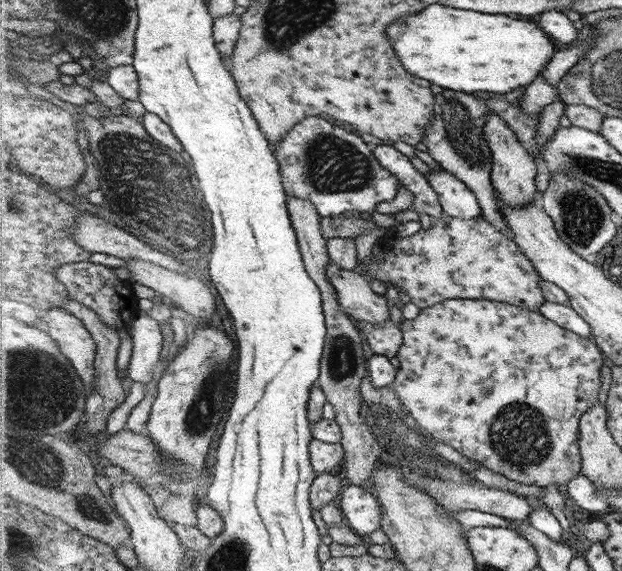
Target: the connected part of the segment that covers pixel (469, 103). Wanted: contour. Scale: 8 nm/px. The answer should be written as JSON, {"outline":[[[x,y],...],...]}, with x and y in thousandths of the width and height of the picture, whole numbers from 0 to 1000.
{"outline":[[[715,156],[709,165],[701,166],[701,187],[698,214],[691,214],[677,250],[685,252],[690,270],[709,294],[722,299],[722,305],[733,306],[741,319],[749,320],[770,349],[777,364],[773,378],[785,384],[793,396],[797,396],[815,417],[825,419],[815,384],[804,368],[802,349],[797,345],[796,329],[791,326],[791,270],[778,236],[778,221],[786,201],[802,201],[830,235],[838,249],[854,247],[863,228],[863,198],[849,203],[842,198],[839,177],[846,156],[830,156],[812,166],[796,166],[789,173],[764,170],[764,165],[744,163]]]}

